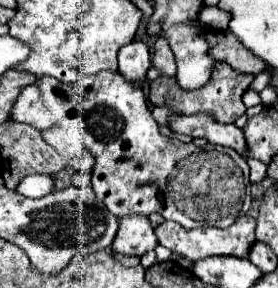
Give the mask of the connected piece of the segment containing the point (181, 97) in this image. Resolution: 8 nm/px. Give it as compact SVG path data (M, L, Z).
M216 63L212 69L212 75L210 75L210 81L206 85L202 85L200 89L192 89L192 91L182 89L176 79L158 77L156 81L150 83L150 101L154 105L162 105L162 103L168 105L170 103L170 107L182 115L208 113L220 123L234 123L246 111L246 107L242 103L242 93L250 87L252 81L254 81L254 75L240 73L240 71L232 69L228 63Z

